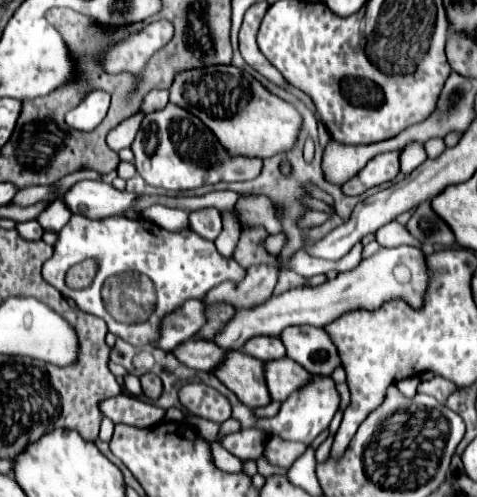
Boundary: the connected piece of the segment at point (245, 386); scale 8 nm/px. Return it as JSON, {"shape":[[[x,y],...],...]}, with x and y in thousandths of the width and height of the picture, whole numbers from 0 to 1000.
{"shape":[[[501,706],[468,742],[451,742],[451,755],[476,775],[505,811],[518,819],[551,819],[568,811],[568,795],[556,767],[556,730]]]}

